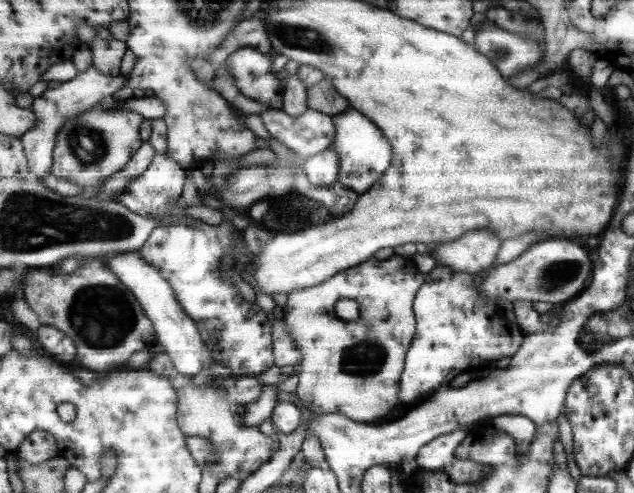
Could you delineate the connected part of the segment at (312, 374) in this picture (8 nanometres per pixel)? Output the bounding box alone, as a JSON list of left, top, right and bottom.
[279,254,424,424]

